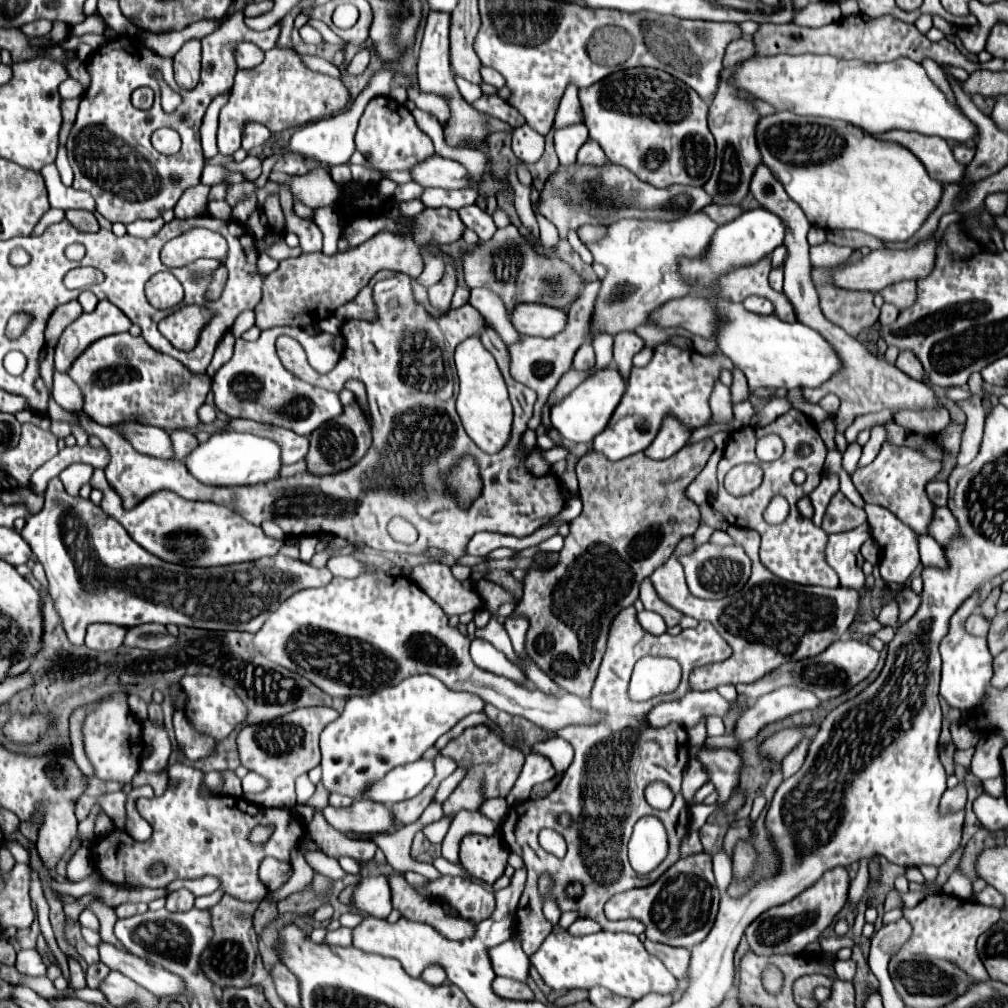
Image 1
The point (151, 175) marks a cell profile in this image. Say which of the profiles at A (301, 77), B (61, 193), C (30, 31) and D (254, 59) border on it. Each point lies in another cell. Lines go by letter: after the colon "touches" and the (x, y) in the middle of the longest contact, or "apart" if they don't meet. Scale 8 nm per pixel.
A: touches (233, 81)
B: touches (87, 192)
C: apart
D: touches (244, 41)

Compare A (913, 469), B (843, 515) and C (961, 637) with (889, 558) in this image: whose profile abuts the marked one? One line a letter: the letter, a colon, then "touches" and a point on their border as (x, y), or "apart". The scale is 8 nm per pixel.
A: touches (894, 516)
B: touches (865, 515)
C: apart

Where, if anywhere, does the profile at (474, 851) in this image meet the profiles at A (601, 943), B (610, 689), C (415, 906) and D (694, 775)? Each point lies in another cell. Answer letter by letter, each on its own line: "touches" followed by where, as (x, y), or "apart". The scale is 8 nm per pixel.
A: apart
B: touches (504, 841)
C: apart
D: apart

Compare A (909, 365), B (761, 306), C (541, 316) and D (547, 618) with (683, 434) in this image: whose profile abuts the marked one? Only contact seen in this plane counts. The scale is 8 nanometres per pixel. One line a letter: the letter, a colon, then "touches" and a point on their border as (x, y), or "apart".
A: apart
B: apart
C: apart
D: touches (663, 458)

